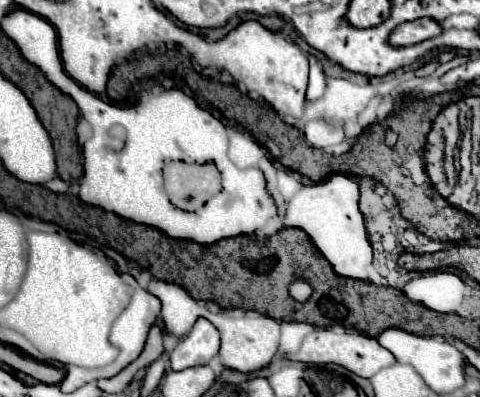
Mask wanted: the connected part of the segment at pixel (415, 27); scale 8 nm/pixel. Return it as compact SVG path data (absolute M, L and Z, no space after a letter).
M416 19L416 21L408 21L398 25L392 33L388 43L392 47L408 47L414 43L422 43L426 39L432 39L436 35L442 33L442 25L432 21L432 19Z

